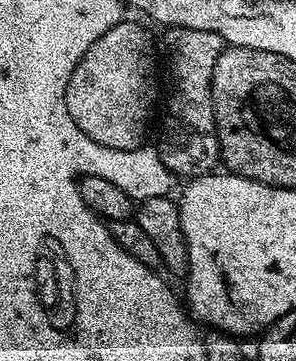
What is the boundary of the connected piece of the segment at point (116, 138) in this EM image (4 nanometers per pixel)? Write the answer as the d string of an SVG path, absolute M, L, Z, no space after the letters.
M123 20L81 57L66 85L65 104L73 122L90 139L113 150L136 150L143 145L154 90L153 52L147 30Z

